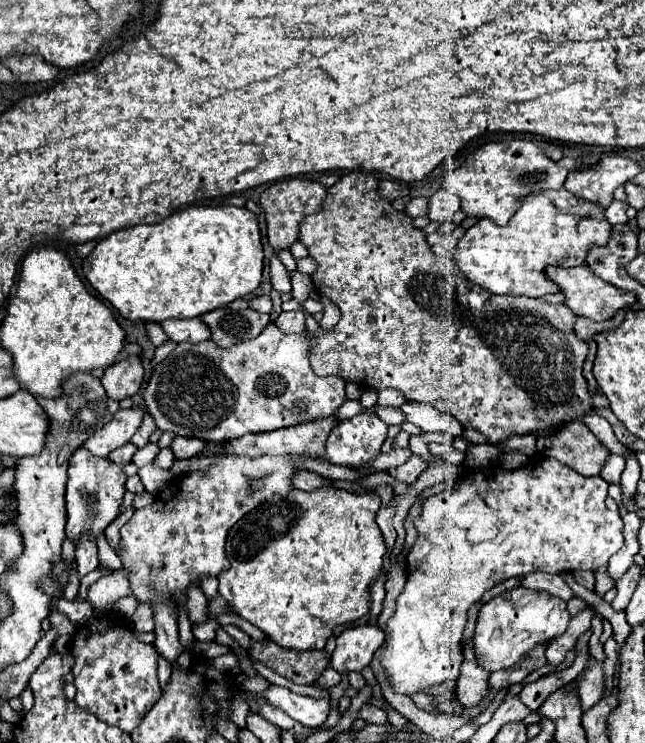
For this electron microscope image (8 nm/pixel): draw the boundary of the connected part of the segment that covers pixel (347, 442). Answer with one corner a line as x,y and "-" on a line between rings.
360,413
352,419
340,421
326,439
326,453
324,461
334,465
348,465
348,467
362,467
374,461
380,455
380,447
388,437
388,425
376,413

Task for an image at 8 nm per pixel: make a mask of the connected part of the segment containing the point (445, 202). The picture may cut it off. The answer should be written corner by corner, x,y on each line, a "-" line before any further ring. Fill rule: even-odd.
438,189
430,197
430,207
428,207
428,219
436,223
446,223
452,219
452,215
460,209
460,199
444,189

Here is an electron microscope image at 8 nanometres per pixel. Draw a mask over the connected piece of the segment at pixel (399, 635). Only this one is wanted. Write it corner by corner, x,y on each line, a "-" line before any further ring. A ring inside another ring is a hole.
544,457
540,459
538,463
530,463
530,465
524,465
520,469
514,469
514,471
506,471
498,465
492,465
492,467
484,467
484,469
478,469
474,473
470,473
460,485
456,485
454,489
448,489
444,493
438,493
438,495
432,495
424,501
422,505
422,513
416,517
414,521
414,527
418,531
418,539
412,547
412,551
406,555
406,561
408,561
408,581
402,589
402,593
398,595
396,599
396,611
394,615
388,619
386,627
384,627
384,635
386,635
386,641
384,641
384,647
382,647
382,657
380,657
380,667
386,675
386,681
388,685
400,693
400,695
414,695
414,693
420,693
420,691
426,691
430,687
436,687
436,685
442,685
442,683
450,683
454,681
458,675
460,675
460,665
462,665
462,631
464,631
464,625
466,625
466,611
490,589
494,587
496,583
502,583
510,577
520,577
520,575
526,575
530,571
542,571
542,573
560,573
560,571
576,571
576,569
590,569
590,571
598,571
600,567
606,567
608,565
608,559
620,551
620,547
624,545
624,535
622,535
622,523
620,523
620,515
618,511
610,511
606,505
604,505
604,499
608,495
608,483
602,479
602,477
584,477
580,473
576,473
574,469
562,465
562,463
556,463
556,459
550,459
550,457

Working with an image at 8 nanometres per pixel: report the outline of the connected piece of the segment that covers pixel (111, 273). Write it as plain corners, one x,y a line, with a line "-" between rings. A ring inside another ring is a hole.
190,205
156,225
136,225
118,229
106,235
82,263
82,273
88,283
112,303
112,307
126,319
156,321
192,319
212,309
224,307
230,301
252,293
262,281
264,251
256,215
244,207
210,207

